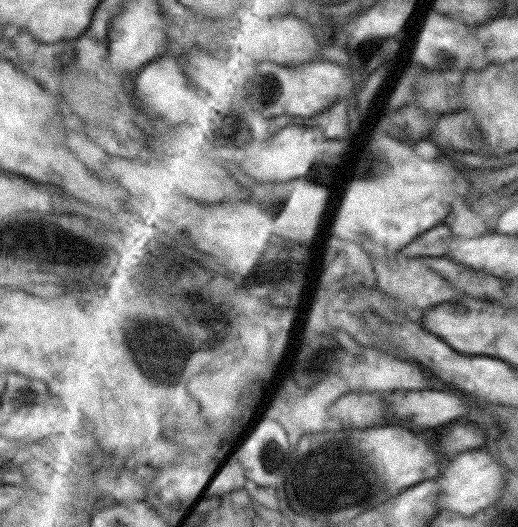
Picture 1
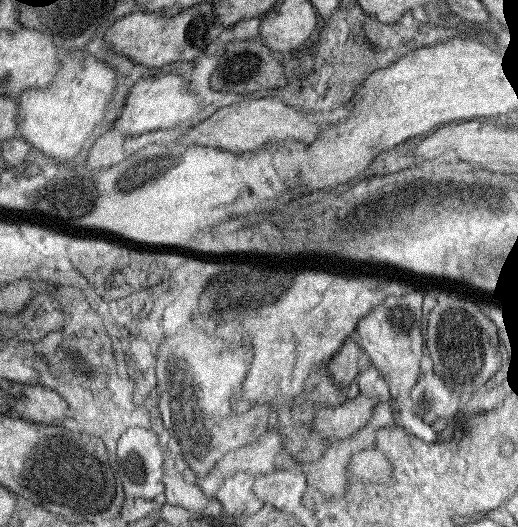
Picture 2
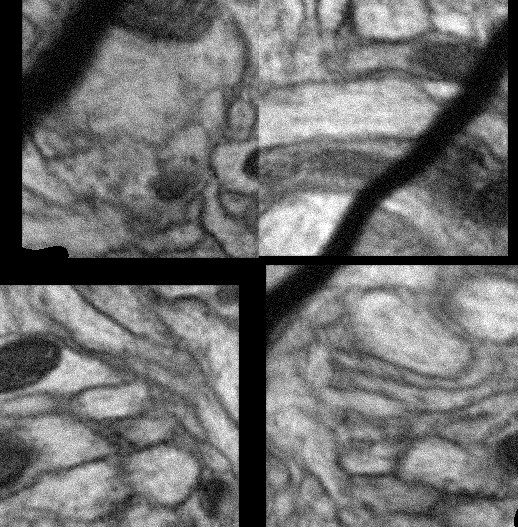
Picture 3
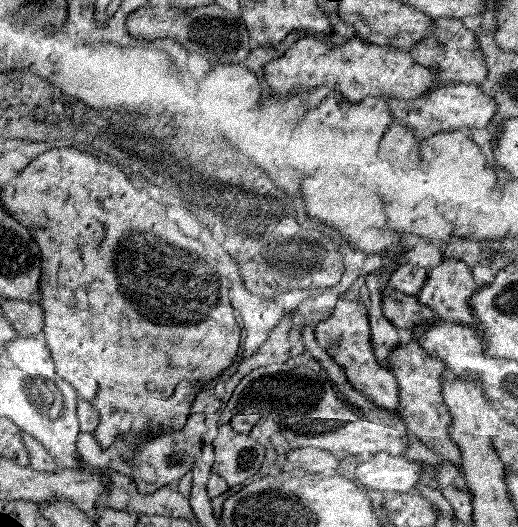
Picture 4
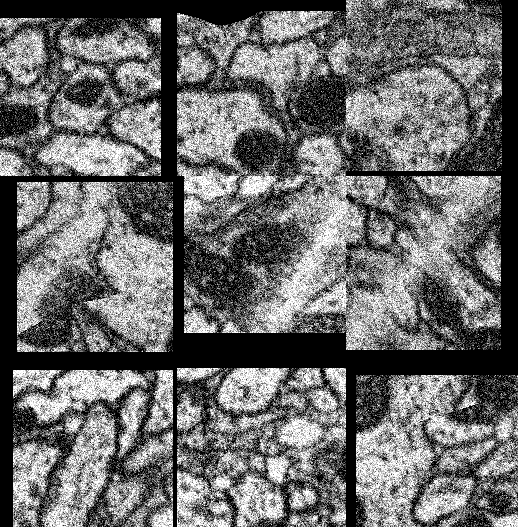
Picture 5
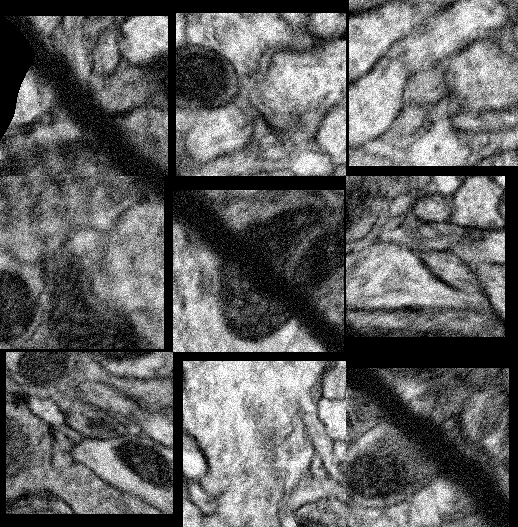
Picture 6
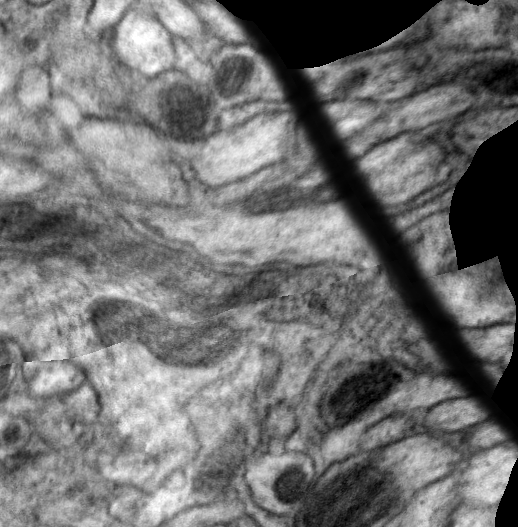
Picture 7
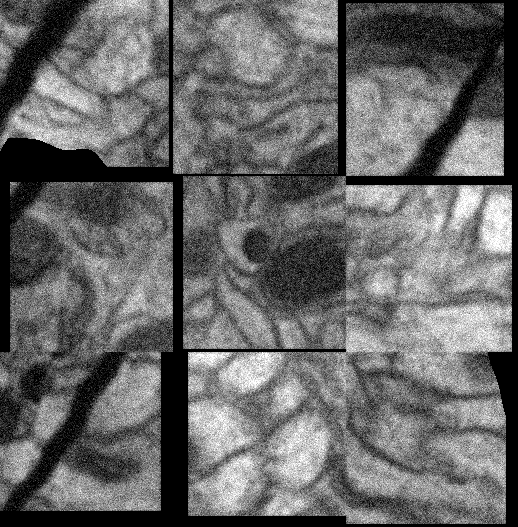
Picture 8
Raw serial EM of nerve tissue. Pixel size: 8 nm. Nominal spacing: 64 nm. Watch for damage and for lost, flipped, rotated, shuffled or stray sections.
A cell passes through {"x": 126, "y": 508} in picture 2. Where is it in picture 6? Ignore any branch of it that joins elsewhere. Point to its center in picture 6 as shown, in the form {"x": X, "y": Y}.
{"x": 342, "y": 448}

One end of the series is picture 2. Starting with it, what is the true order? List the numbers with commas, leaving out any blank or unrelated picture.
2, 1, 7, 8, 3, 4, 6, 5

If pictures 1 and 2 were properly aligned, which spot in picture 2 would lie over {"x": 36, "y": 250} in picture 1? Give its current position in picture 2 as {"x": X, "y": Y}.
{"x": 407, "y": 209}

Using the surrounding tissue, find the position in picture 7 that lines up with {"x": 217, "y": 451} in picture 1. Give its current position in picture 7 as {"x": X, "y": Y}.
{"x": 202, "y": 467}

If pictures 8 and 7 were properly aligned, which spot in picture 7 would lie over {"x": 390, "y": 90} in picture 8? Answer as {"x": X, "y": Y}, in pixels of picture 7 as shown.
{"x": 48, "y": 270}

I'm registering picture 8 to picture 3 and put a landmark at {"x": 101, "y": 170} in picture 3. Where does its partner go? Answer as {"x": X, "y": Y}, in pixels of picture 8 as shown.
{"x": 108, "y": 67}

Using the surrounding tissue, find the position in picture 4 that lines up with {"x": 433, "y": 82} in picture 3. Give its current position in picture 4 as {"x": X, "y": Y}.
{"x": 197, "y": 55}

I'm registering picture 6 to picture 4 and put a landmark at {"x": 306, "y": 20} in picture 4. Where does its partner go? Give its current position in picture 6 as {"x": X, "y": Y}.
{"x": 284, "y": 41}

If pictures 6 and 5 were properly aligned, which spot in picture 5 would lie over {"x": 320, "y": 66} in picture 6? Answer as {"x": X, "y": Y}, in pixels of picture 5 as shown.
{"x": 205, "y": 112}

